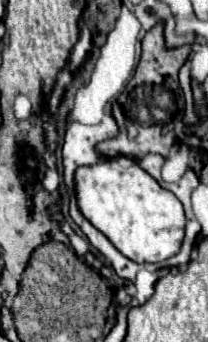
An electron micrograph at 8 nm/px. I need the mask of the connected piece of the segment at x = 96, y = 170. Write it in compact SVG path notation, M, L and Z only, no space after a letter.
M106 160L100 164L92 166L82 166L74 174L74 190L76 190L76 200L78 200L78 210L82 216L98 228L106 238L126 256L132 258L138 264L144 262L162 262L170 256L174 256L180 250L182 238L184 238L184 210L180 200L164 190L146 170L142 170L138 164L132 166L122 166L118 160Z

